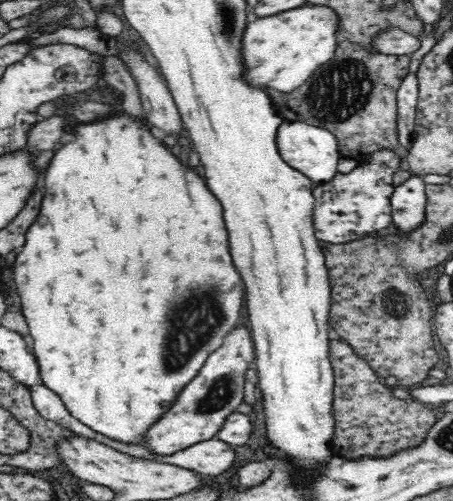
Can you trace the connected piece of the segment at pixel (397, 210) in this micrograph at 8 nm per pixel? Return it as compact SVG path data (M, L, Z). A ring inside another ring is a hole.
M414 176L406 180L402 186L394 188L394 194L390 196L390 208L392 208L392 226L394 230L412 232L424 222L424 210L428 204L426 194L426 182L420 176Z

